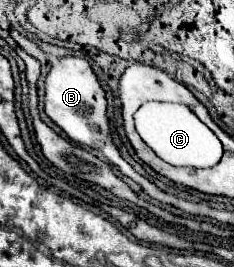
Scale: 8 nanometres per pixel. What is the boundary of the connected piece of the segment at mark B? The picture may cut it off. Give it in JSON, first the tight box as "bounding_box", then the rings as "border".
{"bounding_box":[44,57,216,219],"border":[[[62,57],[58,63],[52,65],[50,73],[46,75],[46,95],[44,95],[44,111],[46,115],[78,145],[88,145],[92,149],[96,149],[98,153],[102,153],[106,157],[106,161],[110,165],[116,165],[120,169],[122,175],[130,177],[132,181],[136,181],[144,193],[148,193],[152,199],[160,201],[160,203],[168,203],[168,205],[174,205],[178,209],[182,209],[184,213],[190,213],[190,215],[198,215],[198,217],[210,217],[210,219],[216,219],[216,209],[208,207],[208,205],[200,205],[200,203],[192,203],[192,201],[184,201],[184,199],[178,199],[174,195],[168,195],[164,191],[160,191],[154,183],[150,183],[148,179],[144,179],[142,175],[138,175],[132,165],[128,165],[116,145],[112,143],[112,137],[110,137],[110,125],[108,125],[108,117],[106,117],[106,97],[104,97],[104,89],[100,87],[90,63],[82,57]]]}

